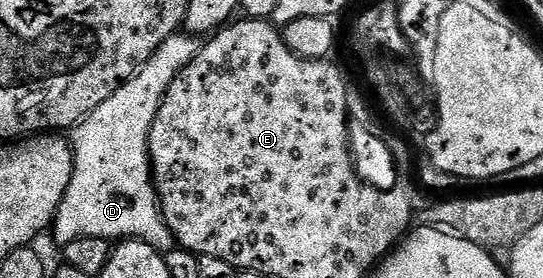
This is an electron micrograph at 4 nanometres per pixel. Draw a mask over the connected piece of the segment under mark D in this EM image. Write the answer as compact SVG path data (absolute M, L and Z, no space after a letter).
M186 32L172 34L125 85L105 100L105 104L74 127L75 167L53 223L59 244L97 236L144 242L164 256L176 249L175 233L165 224L159 210L159 195L155 193L151 177L147 145L163 97L175 77L194 60L199 47L200 43Z

